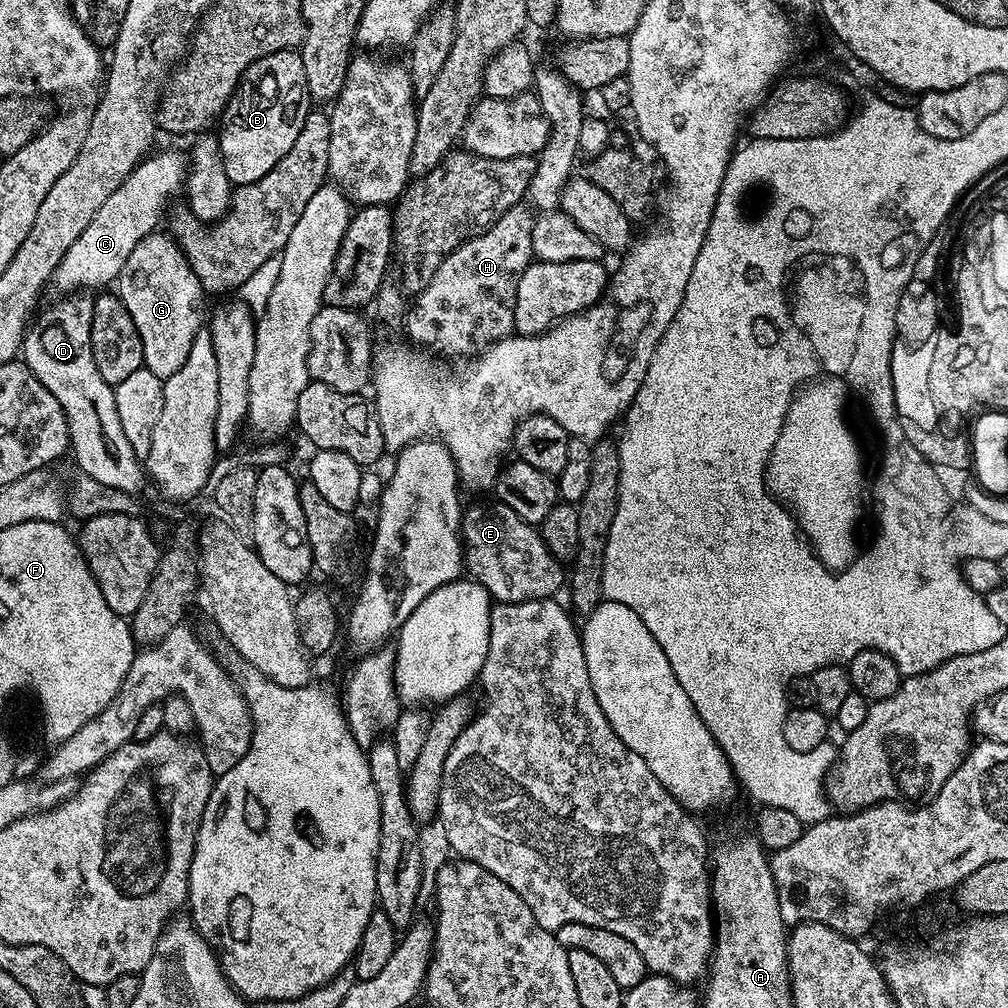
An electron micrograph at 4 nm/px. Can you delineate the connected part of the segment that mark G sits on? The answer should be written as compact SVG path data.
M159 234L138 242L130 258L126 258L126 266L122 266L119 284L120 300L130 310L143 340L144 367L161 378L182 370L196 345L196 336L206 324L206 293L179 243Z

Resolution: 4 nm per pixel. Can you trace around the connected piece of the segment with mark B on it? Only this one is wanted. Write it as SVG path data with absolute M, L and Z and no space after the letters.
M299 51L273 52L270 56L263 56L260 60L254 61L241 76L234 96L219 117L218 135L228 180L233 186L239 186L256 182L258 178L270 174L270 170L274 170L274 166L278 166L278 162L282 162L282 158L290 154L290 146L298 142L302 122L306 122L310 111L306 66Z

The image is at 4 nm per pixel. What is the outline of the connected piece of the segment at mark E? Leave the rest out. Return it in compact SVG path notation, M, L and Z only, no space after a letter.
M493 502L493 504L476 504L473 508L465 507L462 512L462 519L458 527L459 535L462 537L462 564L466 569L467 575L476 583L482 585L487 590L493 601L501 604L521 604L523 600L547 600L557 595L556 591L560 587L562 589L566 584L566 572L563 572L561 561L555 560L550 554L550 550L546 546L546 542L540 537L539 531L533 525L526 523L522 518L518 518L518 514L514 514L514 510L510 510L510 506Z

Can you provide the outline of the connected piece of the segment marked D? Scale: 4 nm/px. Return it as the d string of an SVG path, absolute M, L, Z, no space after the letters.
M87 305L70 308L48 325L40 336L25 339L22 358L62 406L67 418L69 447L84 472L82 474L104 488L122 490L136 498L148 486L147 471L122 429L115 387L102 378L94 361L91 329L91 309Z

